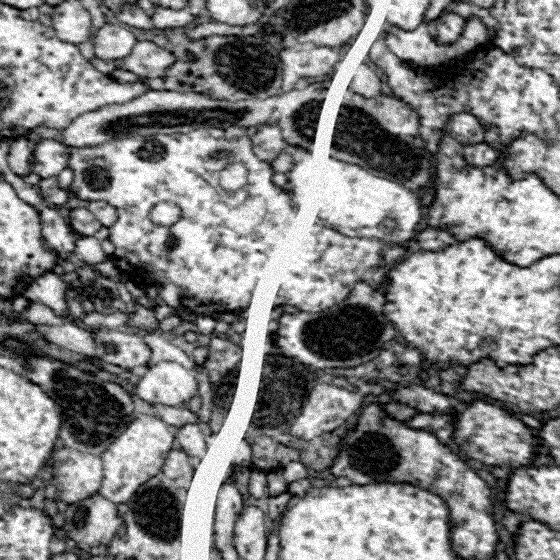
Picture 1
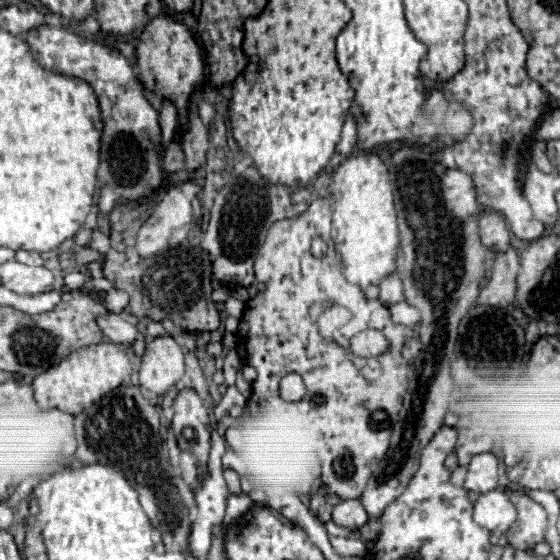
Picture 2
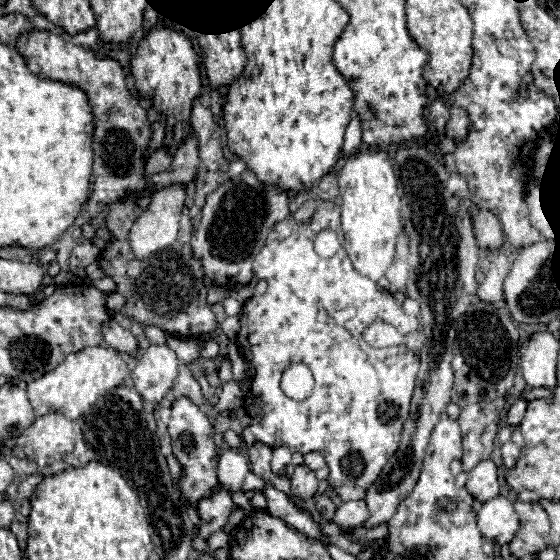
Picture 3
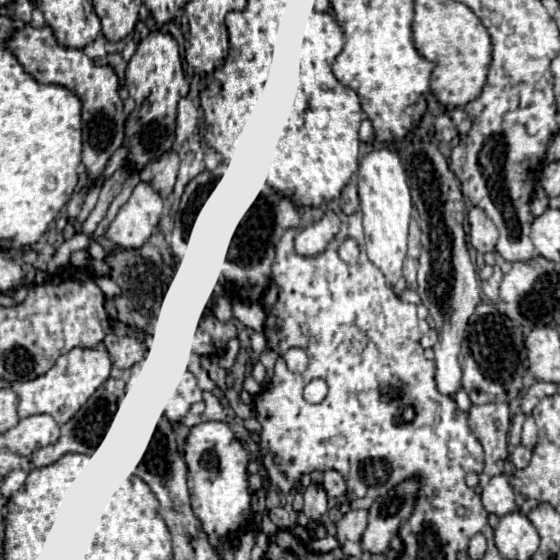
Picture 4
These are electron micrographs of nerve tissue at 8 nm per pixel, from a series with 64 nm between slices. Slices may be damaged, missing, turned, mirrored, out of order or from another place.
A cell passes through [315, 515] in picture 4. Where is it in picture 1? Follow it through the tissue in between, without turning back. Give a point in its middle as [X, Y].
[82, 221]

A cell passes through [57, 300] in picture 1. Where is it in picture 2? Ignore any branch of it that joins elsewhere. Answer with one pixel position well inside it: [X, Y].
[238, 505]

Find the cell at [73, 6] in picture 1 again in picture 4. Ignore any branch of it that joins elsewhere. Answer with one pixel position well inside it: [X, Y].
[517, 539]

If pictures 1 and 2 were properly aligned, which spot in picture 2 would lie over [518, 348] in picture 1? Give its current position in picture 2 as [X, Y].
[256, 34]

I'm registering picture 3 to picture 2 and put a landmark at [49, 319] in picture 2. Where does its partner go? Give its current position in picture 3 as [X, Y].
[44, 322]

